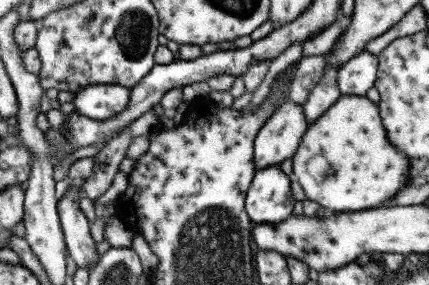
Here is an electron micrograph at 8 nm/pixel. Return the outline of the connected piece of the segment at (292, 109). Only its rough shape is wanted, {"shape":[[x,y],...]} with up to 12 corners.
{"shape":[[283,101],[255,135],[254,167],[292,158],[307,125]]}

